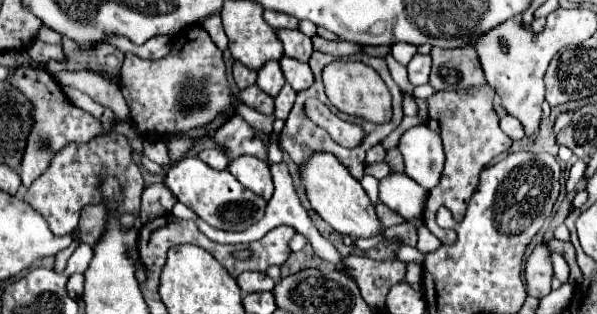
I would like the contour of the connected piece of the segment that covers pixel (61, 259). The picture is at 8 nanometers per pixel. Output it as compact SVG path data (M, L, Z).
M73 240L71 245L67 249L60 251L55 256L54 270L57 271L57 273L61 273L61 271L64 271L67 264L67 260L69 259L69 257L71 257L73 251L75 251L79 244L79 241Z

